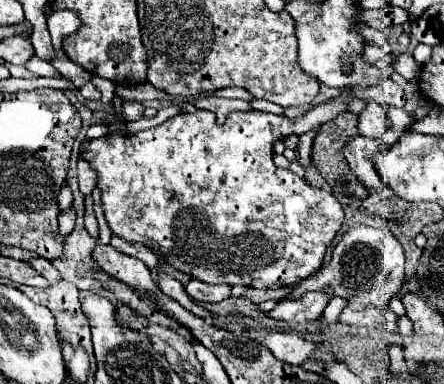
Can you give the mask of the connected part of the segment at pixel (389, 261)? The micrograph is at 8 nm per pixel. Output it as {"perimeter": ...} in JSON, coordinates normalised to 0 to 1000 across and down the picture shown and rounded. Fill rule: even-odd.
{"perimeter":[[[804,586],[791,591],[750,648],[750,674],[741,695],[678,732],[655,758],[655,768],[673,773],[691,758],[723,753],[745,768],[764,768],[782,779],[791,805],[818,805],[827,794],[849,794],[854,805],[872,805],[876,779],[894,768],[908,742],[908,690],[912,690],[908,643],[876,596],[840,596],[840,591]]]}

